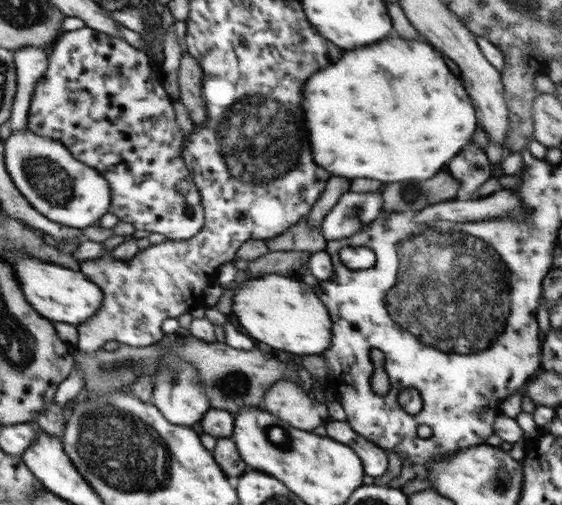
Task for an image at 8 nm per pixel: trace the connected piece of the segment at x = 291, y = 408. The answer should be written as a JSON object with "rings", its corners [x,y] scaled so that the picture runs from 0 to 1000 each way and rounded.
{"rings":[[[496,754],[493,762],[479,766],[479,778],[473,774],[468,782],[464,810],[544,855],[568,846],[571,830],[582,826],[582,810],[573,798],[560,792],[557,802],[528,762],[511,754]]]}

